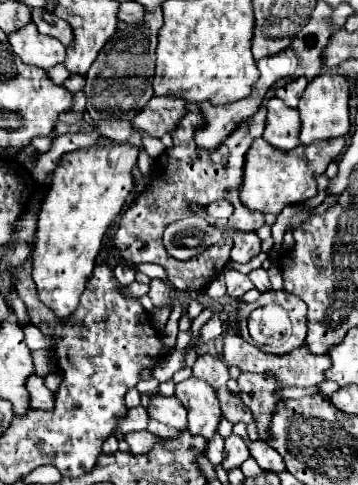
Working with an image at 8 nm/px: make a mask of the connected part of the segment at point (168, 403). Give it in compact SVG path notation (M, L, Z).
M152 396L150 404L148 404L148 416L166 424L166 426L172 426L176 430L184 430L188 426L188 420L186 420L186 408L180 404L180 400L176 400L176 396Z

